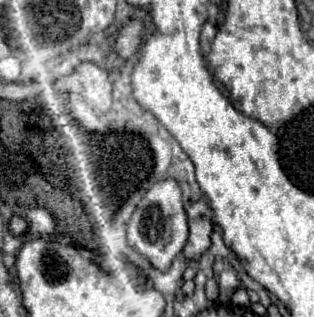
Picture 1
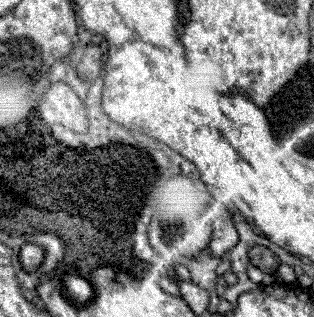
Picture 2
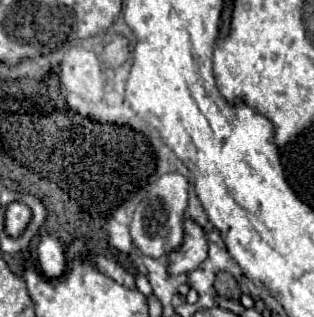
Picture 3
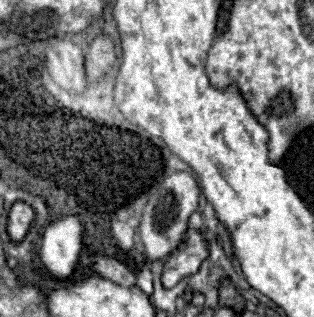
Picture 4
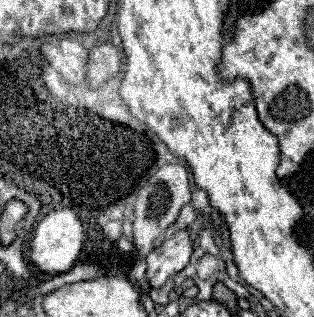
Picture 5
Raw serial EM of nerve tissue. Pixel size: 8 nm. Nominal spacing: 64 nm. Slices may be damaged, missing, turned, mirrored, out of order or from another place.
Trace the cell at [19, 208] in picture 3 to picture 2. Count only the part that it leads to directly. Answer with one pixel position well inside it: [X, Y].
[32, 257]

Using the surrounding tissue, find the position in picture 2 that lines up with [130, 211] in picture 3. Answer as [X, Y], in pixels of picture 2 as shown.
[145, 217]

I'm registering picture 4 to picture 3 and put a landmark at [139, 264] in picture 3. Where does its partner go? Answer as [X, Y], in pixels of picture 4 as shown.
[146, 268]

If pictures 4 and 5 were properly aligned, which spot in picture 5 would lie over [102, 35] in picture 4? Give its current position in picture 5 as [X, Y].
[112, 40]

